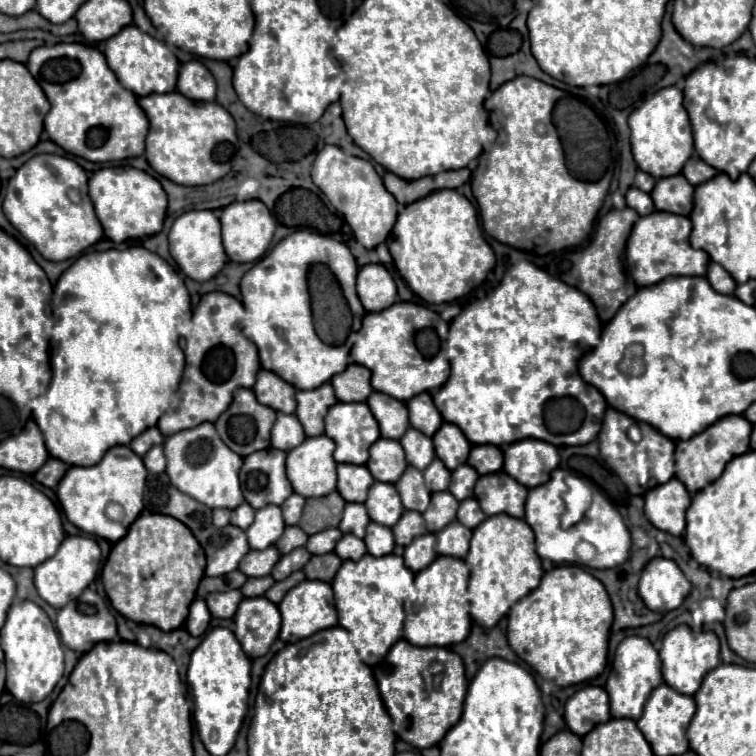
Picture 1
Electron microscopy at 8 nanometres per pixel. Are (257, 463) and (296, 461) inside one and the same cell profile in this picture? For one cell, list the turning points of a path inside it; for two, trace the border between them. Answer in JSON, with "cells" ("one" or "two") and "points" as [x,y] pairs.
{"cells":"two","points":[[287,452],[286,474],[289,478],[289,481],[291,482],[291,485],[293,486],[294,492]]}

